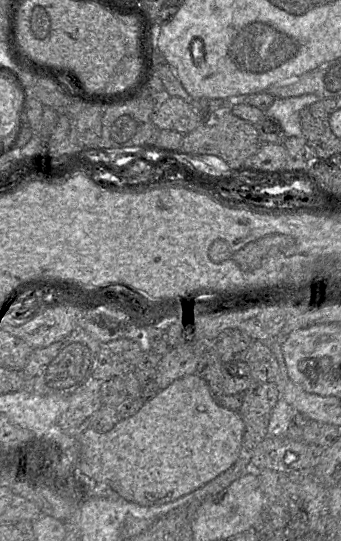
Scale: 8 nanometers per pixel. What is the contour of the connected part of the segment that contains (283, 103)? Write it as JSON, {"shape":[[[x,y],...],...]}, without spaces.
{"shape":[[[304,94],[288,98],[275,98],[272,105],[266,111],[263,112],[265,112],[266,116],[275,118],[279,121],[282,130],[285,134],[285,137],[302,137],[300,113],[303,108],[321,99],[325,98],[320,98],[315,94]]]}

